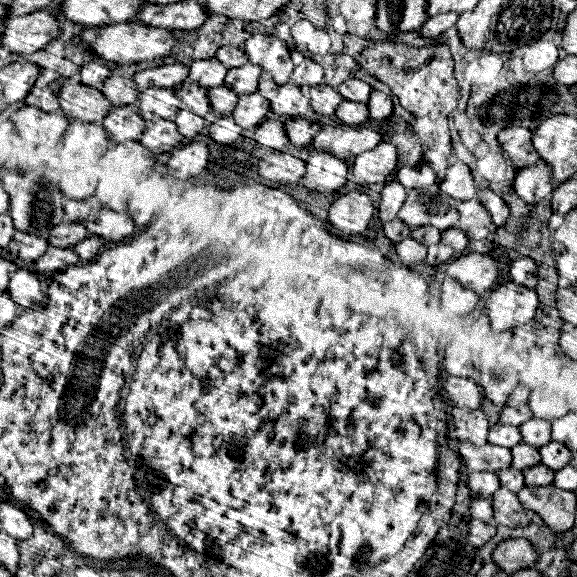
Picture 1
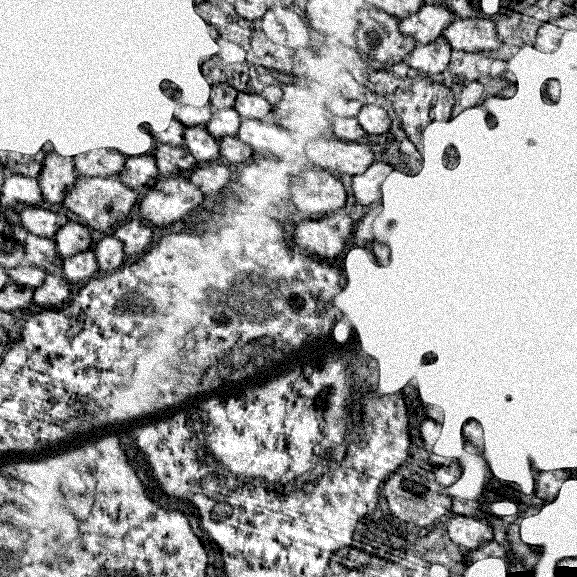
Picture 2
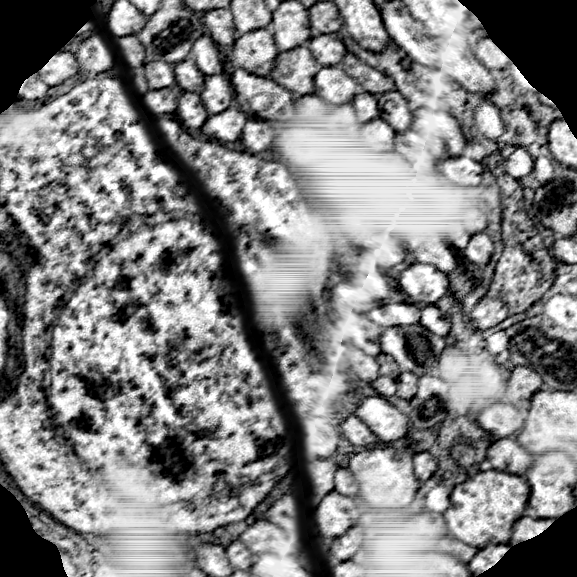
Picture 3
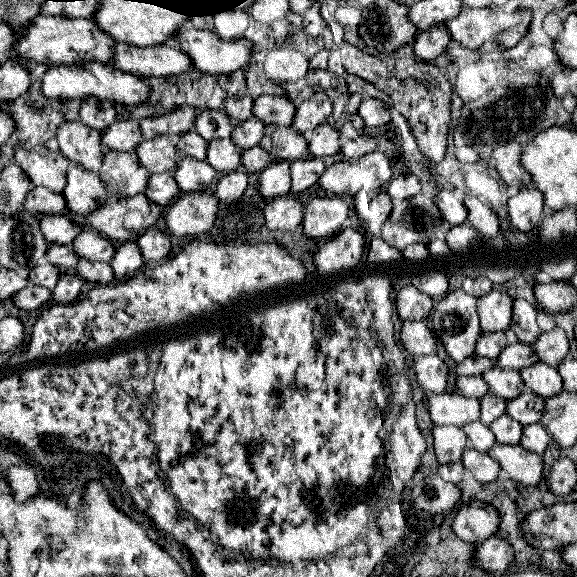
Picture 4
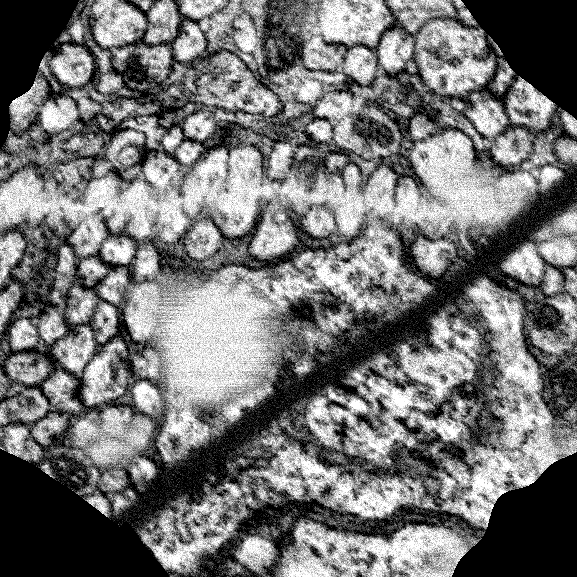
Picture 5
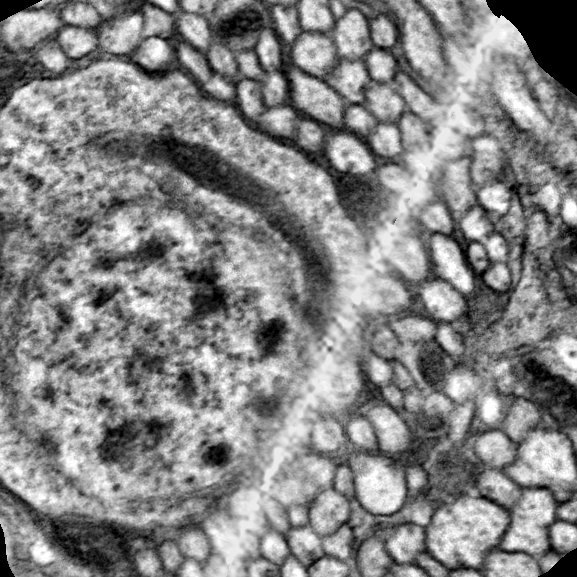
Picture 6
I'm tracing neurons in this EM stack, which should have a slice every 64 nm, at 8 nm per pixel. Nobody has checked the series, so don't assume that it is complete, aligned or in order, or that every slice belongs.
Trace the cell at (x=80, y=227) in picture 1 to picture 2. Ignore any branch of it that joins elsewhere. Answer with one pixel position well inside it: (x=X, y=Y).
(x=28, y=277)

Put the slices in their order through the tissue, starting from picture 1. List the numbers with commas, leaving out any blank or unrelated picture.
1, 6, 3, 4, 5, 2

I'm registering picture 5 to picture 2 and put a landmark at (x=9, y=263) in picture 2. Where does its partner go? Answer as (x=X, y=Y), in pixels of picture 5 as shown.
(x=91, y=488)

